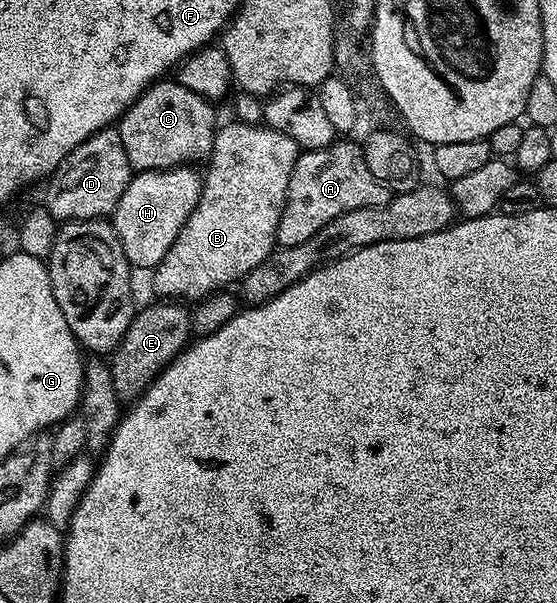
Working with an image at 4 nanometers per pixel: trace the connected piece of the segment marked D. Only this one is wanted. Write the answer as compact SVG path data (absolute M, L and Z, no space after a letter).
M120 129L100 130L86 142L79 144L79 148L71 151L65 161L53 171L47 182L49 191L45 194L44 209L49 210L51 216L61 224L88 218L105 218L112 215L134 173Z

